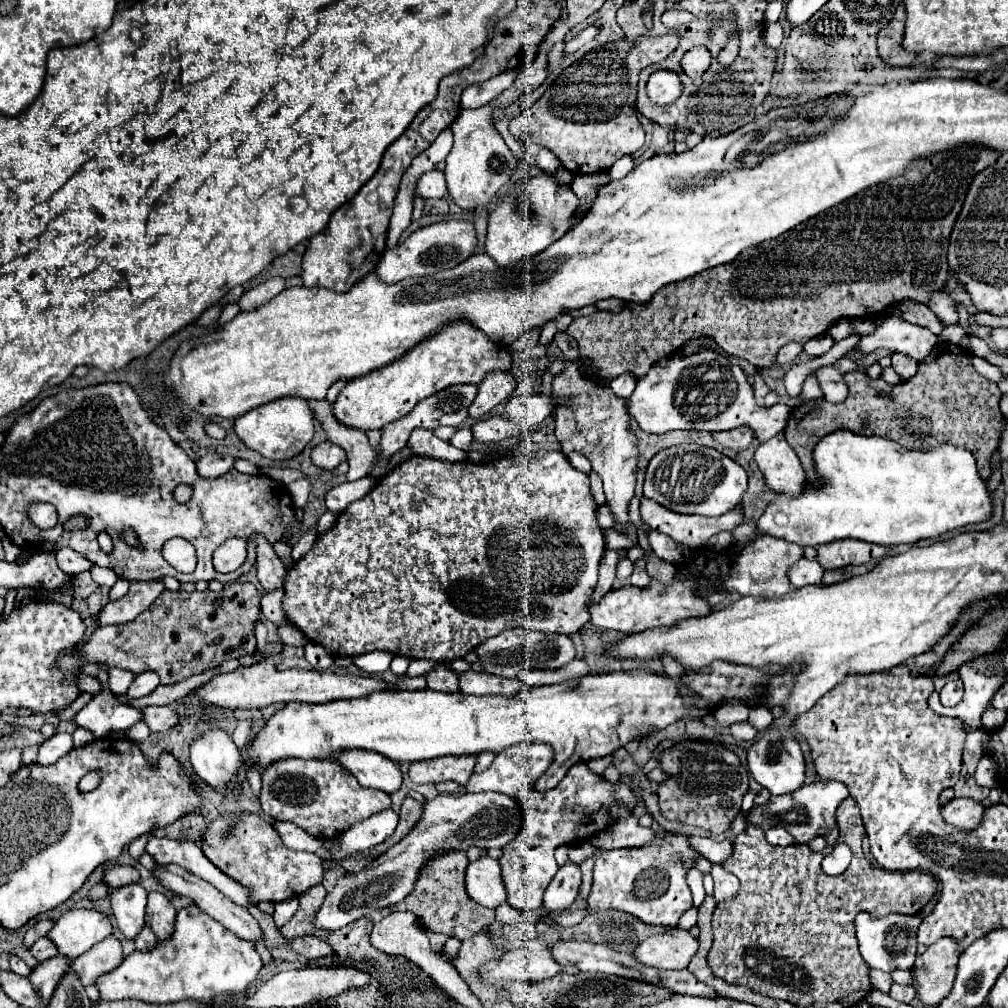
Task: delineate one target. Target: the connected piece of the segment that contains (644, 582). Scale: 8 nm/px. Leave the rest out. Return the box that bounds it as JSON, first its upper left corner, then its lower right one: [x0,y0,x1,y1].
[630,558,652,588]

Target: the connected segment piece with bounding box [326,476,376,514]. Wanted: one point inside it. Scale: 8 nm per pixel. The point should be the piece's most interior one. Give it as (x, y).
(337, 500)

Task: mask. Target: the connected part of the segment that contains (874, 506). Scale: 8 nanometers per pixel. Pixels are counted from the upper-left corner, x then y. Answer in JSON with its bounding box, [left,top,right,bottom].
[756,430,992,546]

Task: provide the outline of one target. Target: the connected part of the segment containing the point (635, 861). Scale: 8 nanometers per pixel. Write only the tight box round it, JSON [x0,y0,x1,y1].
[588,830,700,926]

